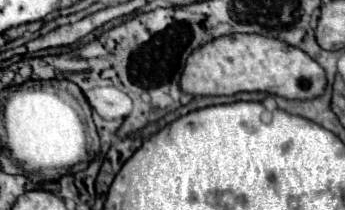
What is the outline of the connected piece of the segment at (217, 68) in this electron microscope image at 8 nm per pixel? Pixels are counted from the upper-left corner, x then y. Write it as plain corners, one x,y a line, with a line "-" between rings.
234,33
202,45
188,57
180,87
188,95
236,95
240,91
266,91
286,99
314,99
326,89
324,69
302,49
274,37

